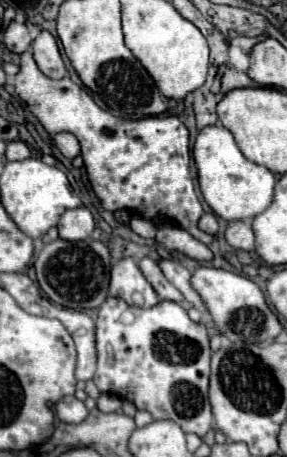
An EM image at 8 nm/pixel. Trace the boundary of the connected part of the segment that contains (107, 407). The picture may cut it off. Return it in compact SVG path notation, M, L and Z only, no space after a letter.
M102 393L98 397L98 409L104 413L112 413L112 411L120 411L122 407L122 397L114 395L114 393Z

